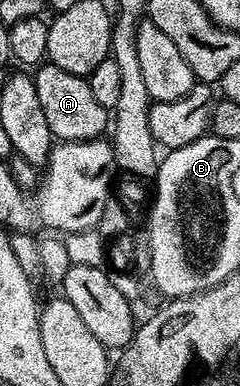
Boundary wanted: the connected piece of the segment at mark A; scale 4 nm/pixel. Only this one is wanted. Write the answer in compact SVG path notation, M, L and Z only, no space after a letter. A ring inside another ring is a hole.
M50 62L36 67L33 75L41 111L44 112L45 122L49 122L49 130L56 141L98 140L104 135L103 131L108 131L109 109L101 106L97 98L93 98L93 90L89 90L86 76L69 74L69 70L61 70L61 66Z

